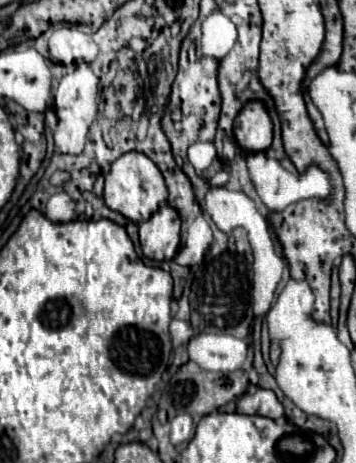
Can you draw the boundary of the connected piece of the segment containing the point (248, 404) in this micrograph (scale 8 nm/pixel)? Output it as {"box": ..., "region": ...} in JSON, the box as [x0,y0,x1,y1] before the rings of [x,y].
{"box":[237,389,283,419],"region":[[[257,389],[255,395],[241,395],[237,399],[237,413],[245,415],[261,415],[269,419],[283,417],[283,405],[277,401],[275,393],[269,389]]]}

